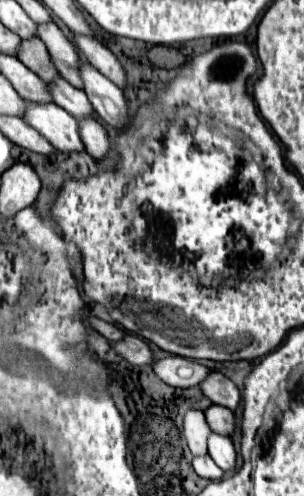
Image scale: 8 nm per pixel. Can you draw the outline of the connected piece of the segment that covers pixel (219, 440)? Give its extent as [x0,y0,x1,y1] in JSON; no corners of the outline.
[208,432,236,472]

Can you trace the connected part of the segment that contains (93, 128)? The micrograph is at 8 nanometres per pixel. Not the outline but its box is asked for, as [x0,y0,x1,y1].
[78,118,110,158]

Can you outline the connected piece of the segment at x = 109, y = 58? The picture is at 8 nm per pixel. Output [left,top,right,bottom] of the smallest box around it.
[74,34,126,88]

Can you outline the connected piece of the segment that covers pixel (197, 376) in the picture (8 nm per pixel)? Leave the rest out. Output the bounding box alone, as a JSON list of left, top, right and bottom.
[152,356,210,388]

